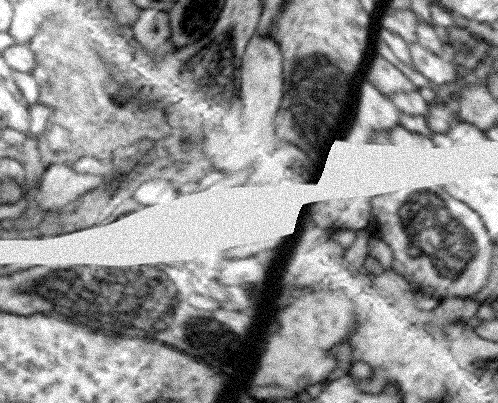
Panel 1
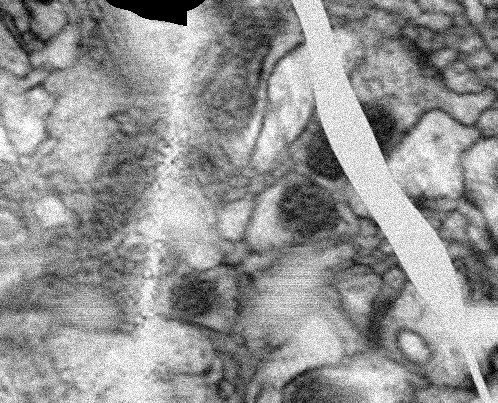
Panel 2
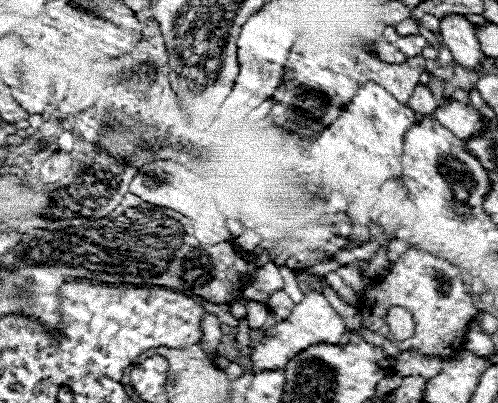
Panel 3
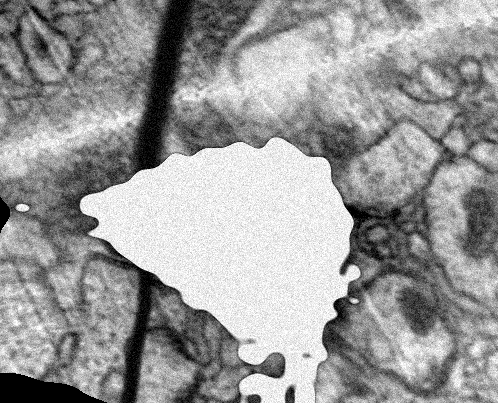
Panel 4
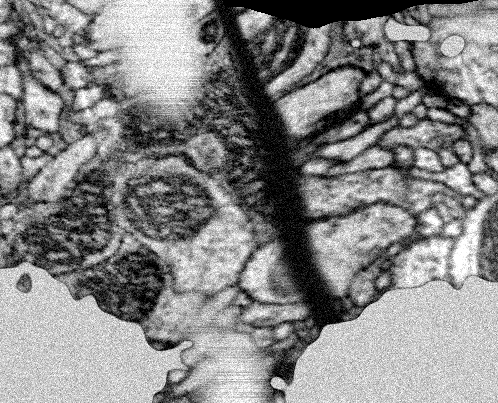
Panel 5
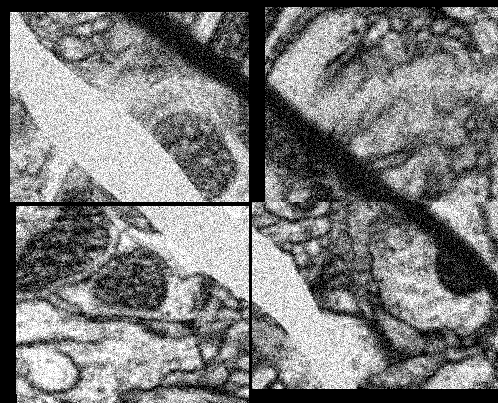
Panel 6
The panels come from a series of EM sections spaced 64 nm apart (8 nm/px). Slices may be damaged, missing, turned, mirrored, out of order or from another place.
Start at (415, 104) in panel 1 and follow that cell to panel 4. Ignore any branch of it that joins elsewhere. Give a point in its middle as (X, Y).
(455, 141)

